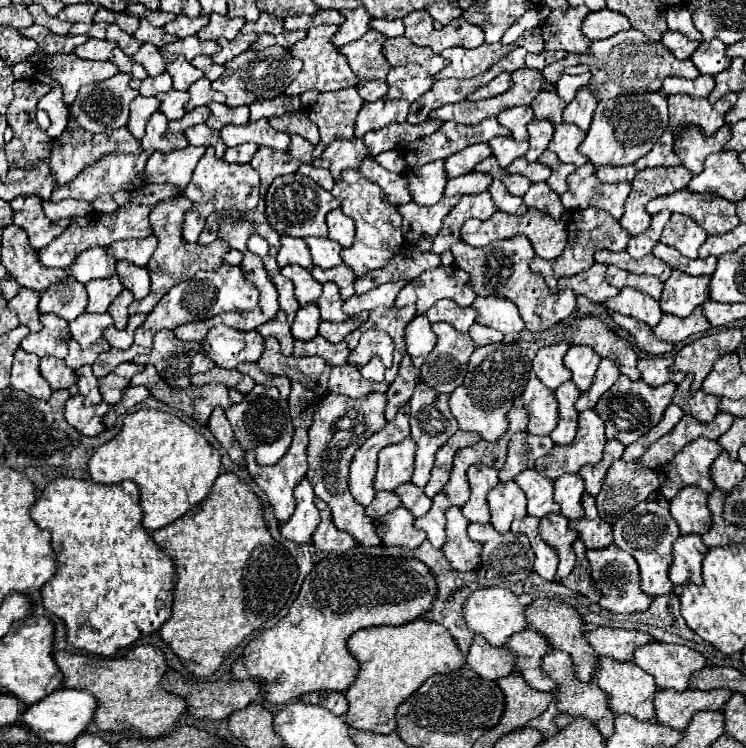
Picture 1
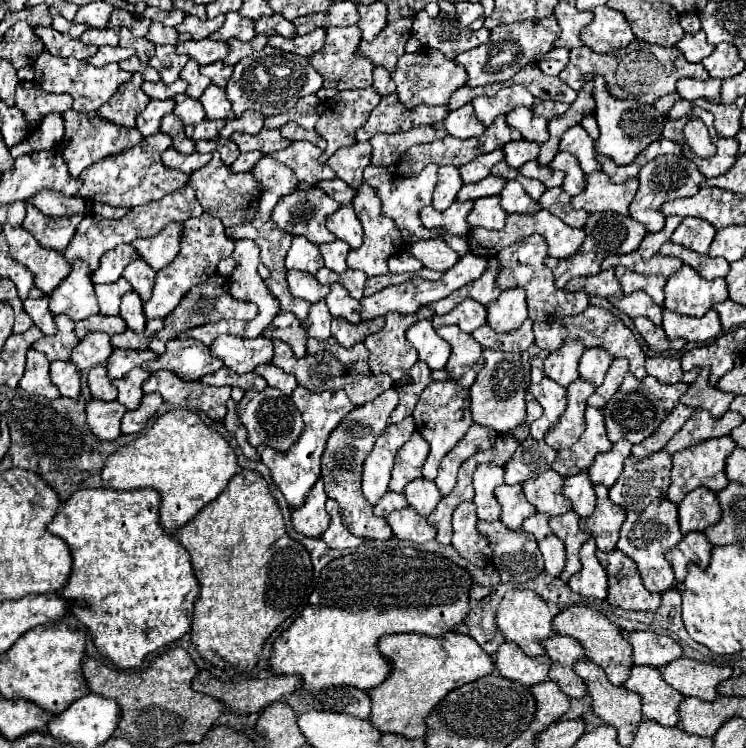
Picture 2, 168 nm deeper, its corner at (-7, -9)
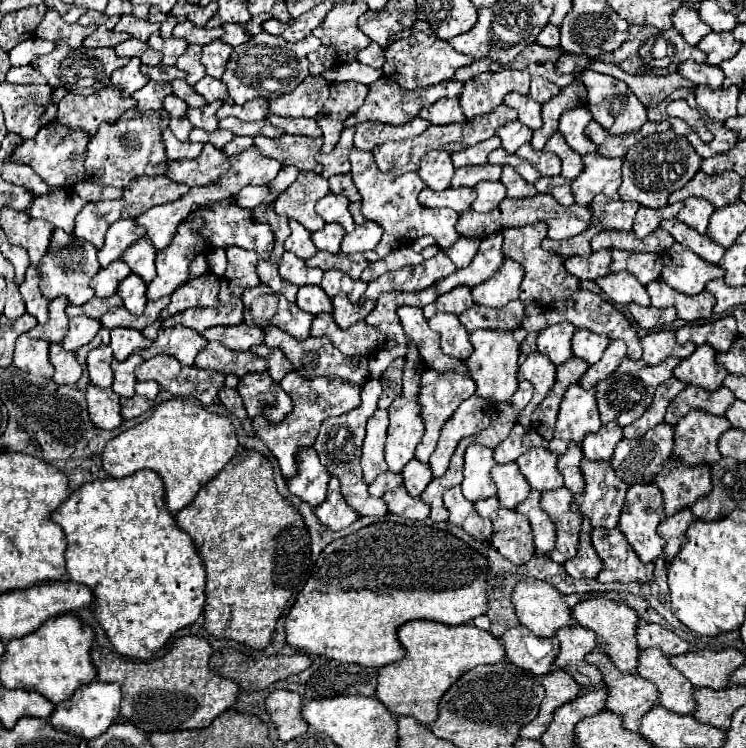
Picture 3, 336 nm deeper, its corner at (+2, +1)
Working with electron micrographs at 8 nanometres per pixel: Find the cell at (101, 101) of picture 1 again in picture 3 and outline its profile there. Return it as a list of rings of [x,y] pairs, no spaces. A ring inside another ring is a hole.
[[[133,57],[125,67],[117,69],[111,75],[111,87],[121,87],[123,97],[131,97],[137,89],[141,89],[149,81],[149,77],[143,75],[139,67],[141,67],[141,61]]]

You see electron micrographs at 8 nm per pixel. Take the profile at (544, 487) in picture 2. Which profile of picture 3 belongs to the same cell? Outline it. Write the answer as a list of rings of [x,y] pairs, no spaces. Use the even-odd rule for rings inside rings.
[[[531,449],[517,459],[521,473],[535,491],[555,491],[563,487],[563,477],[557,471],[557,459],[549,449]]]

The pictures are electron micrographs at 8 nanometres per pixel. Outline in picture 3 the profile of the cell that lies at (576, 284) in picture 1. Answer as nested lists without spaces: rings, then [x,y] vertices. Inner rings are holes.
[[[607,249],[591,253],[589,257],[569,257],[565,261],[567,273],[575,275],[577,279],[589,279],[595,281],[599,277],[609,275],[609,265],[611,265],[611,255]]]

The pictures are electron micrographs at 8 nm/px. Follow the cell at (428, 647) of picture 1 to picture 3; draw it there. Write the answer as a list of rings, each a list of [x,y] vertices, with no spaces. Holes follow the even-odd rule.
[[[409,621],[397,629],[397,639],[405,649],[405,657],[379,669],[375,697],[389,705],[395,715],[411,715],[419,723],[429,725],[437,719],[437,703],[441,695],[467,671],[485,663],[505,659],[505,649],[491,633],[473,625],[443,625],[433,621]]]

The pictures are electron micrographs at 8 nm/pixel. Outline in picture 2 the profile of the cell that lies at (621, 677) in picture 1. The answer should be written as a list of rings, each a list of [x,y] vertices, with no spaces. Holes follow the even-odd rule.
[[[632,667],[632,675],[624,687],[642,695],[642,713],[646,719],[652,719],[664,727],[678,725],[678,707],[684,695],[668,687],[656,667]]]

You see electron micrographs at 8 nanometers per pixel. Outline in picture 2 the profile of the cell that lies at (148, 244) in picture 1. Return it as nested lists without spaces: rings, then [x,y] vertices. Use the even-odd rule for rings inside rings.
[[[168,223],[162,227],[164,231],[156,233],[148,239],[136,239],[132,245],[140,253],[140,257],[152,265],[156,271],[164,269],[180,251],[180,237],[184,231],[182,223]]]

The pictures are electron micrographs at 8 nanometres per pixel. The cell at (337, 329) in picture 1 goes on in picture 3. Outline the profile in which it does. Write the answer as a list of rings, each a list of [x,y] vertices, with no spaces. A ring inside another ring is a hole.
[[[337,295],[333,299],[333,319],[341,329],[347,329],[355,325],[357,321],[363,321],[375,306],[375,301],[365,303],[365,305],[353,305],[345,295]]]

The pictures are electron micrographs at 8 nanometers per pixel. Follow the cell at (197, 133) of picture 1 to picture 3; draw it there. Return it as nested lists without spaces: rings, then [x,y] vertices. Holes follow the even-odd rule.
[[[217,129],[217,131],[209,133],[209,143],[215,145],[215,147],[219,147],[219,149],[223,149],[231,139],[233,139],[233,135],[231,135],[229,131],[221,131],[221,129]]]

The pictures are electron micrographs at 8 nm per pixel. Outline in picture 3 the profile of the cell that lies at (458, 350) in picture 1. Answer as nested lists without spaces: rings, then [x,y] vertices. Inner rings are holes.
[[[437,313],[429,319],[429,327],[441,335],[441,349],[445,355],[457,357],[465,361],[473,353],[473,345],[469,341],[469,333],[459,323],[459,317]]]

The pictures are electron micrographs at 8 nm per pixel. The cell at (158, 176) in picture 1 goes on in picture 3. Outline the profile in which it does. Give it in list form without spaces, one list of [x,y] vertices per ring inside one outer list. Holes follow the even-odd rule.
[[[169,129],[163,131],[163,145],[167,149],[169,159],[197,159],[203,149],[203,145],[199,145],[199,143],[177,141]]]

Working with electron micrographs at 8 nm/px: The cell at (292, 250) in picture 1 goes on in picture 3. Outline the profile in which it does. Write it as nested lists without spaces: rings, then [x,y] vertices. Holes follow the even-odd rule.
[[[293,219],[289,221],[289,227],[291,227],[291,235],[285,241],[285,251],[291,251],[301,259],[313,257],[317,253],[317,249],[313,245],[311,237],[309,237],[309,231],[301,223],[297,223]]]

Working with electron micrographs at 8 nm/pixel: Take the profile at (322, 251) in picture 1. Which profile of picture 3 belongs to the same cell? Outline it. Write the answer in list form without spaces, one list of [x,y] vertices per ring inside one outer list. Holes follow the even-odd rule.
[[[327,223],[321,231],[315,231],[311,233],[311,239],[315,243],[315,247],[319,251],[327,251],[327,253],[339,253],[339,245],[341,245],[341,239],[343,239],[345,231],[341,225],[337,223]]]

